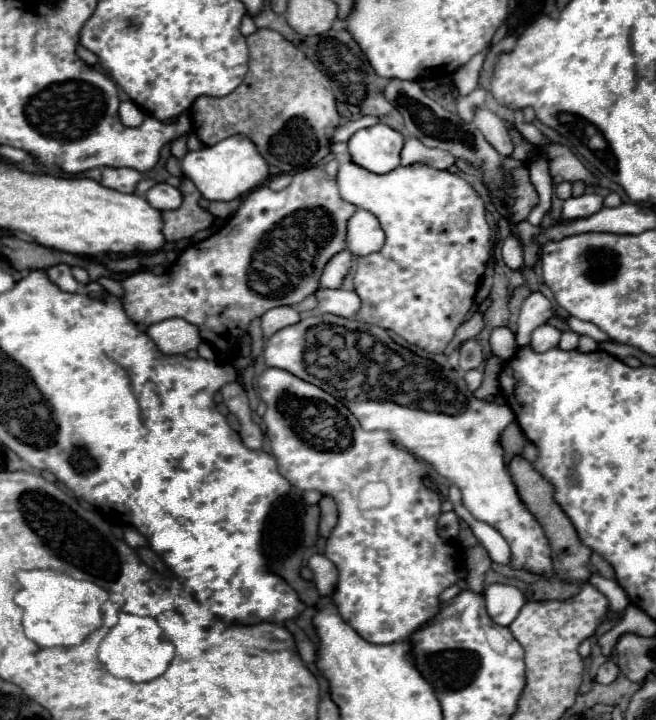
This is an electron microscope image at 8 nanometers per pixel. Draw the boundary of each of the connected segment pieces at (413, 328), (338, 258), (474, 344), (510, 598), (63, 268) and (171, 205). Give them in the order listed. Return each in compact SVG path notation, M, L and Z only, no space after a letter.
M345 158L339 166L337 184L341 198L375 214L385 232L383 248L357 260L357 272L353 278L355 292L361 298L357 320L393 330L409 344L419 346L425 352L441 354L451 342L455 330L465 322L465 316L473 306L479 278L483 276L491 254L491 230L485 220L483 198L461 176L423 164L411 164L405 168L397 166L387 174L371 174Z
M341 250L337 252L323 268L323 274L321 274L321 280L319 284L323 288L339 288L345 274L349 272L349 266L351 266L351 252L349 250Z
M467 340L459 348L459 366L463 370L479 368L485 362L485 352L479 340Z
M503 584L487 586L483 592L483 600L489 618L499 626L509 626L517 618L521 606L525 604L521 590Z
M57 264L57 266L47 268L47 276L65 292L77 292L79 288L79 282L73 278L71 268L67 264Z
M155 184L151 190L147 190L145 200L157 208L157 210L175 210L181 206L181 194L177 188L169 184Z

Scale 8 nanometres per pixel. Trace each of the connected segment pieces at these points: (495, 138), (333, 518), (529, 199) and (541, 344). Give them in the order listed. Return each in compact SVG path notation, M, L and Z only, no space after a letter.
M477 110L473 122L483 130L483 136L491 146L501 154L501 156L511 156L513 154L513 140L509 134L509 128L501 118L497 118L491 110Z
M321 498L319 500L319 508L321 508L321 516L319 516L319 534L323 538L327 538L331 534L331 530L337 524L337 506L333 502L333 498Z
M525 168L521 170L513 170L513 178L515 178L515 206L511 210L513 214L513 222L521 222L529 216L531 208L537 206L537 192L529 182L529 174Z
M543 324L531 334L531 350L547 352L549 348L555 348L559 344L559 336L561 336L561 332L557 328Z

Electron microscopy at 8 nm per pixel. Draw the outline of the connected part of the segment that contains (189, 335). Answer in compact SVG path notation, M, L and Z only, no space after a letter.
M169 318L147 328L149 338L163 354L185 354L201 344L199 330L183 318Z

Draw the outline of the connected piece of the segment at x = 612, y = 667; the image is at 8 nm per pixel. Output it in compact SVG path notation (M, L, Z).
M607 660L605 664L601 664L599 670L597 670L597 682L599 684L611 684L617 676L619 676L619 668L611 660Z

